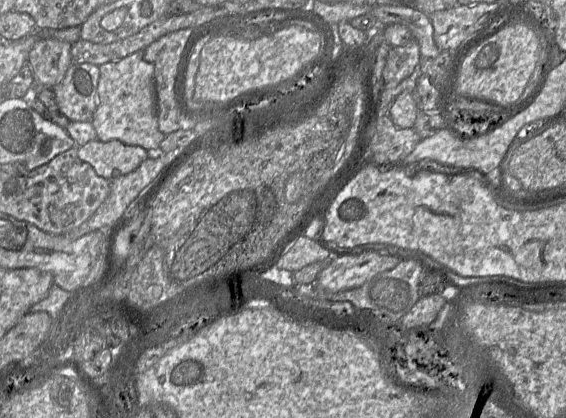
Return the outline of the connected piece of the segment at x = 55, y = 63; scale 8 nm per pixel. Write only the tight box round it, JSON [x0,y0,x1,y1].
[28,39,72,88]

